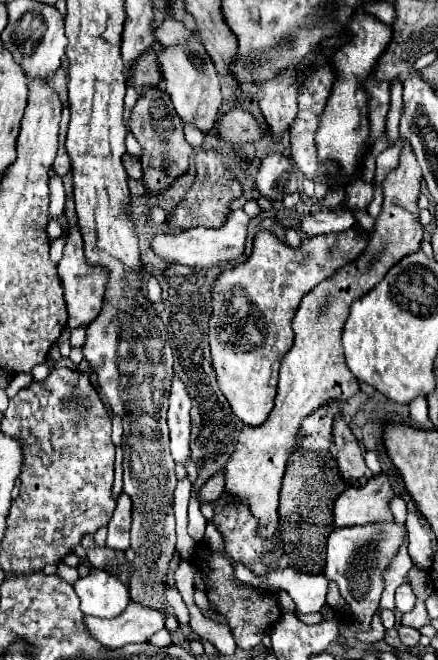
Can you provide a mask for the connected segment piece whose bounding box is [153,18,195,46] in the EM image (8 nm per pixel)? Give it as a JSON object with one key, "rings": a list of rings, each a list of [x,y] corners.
{"rings":[[[167,18],[155,26],[153,34],[155,34],[155,44],[169,46],[177,42],[177,36],[189,36],[189,34],[195,34],[195,30],[189,30],[185,24],[179,24],[179,22],[171,24],[171,18]]]}

